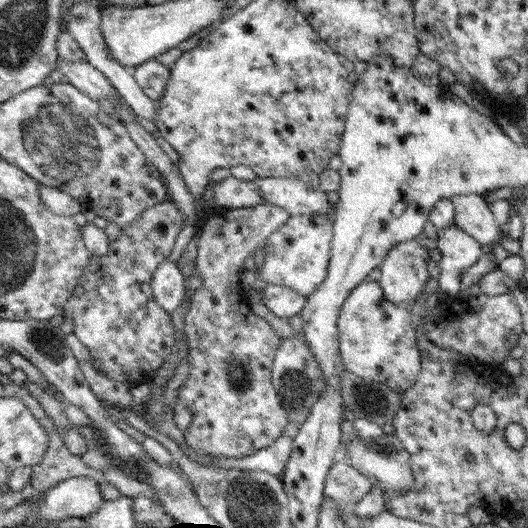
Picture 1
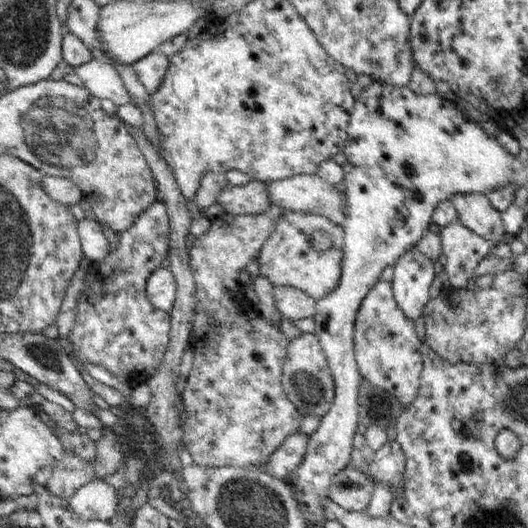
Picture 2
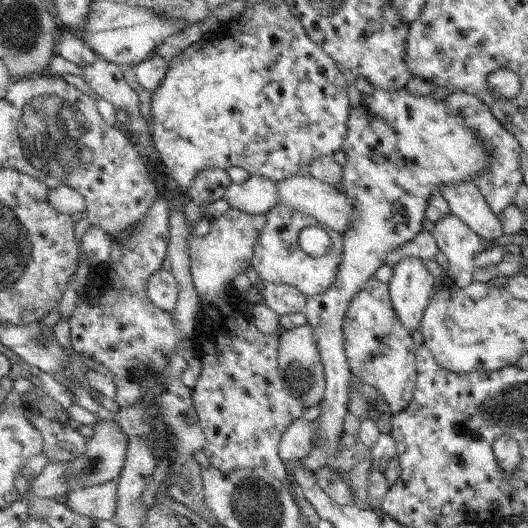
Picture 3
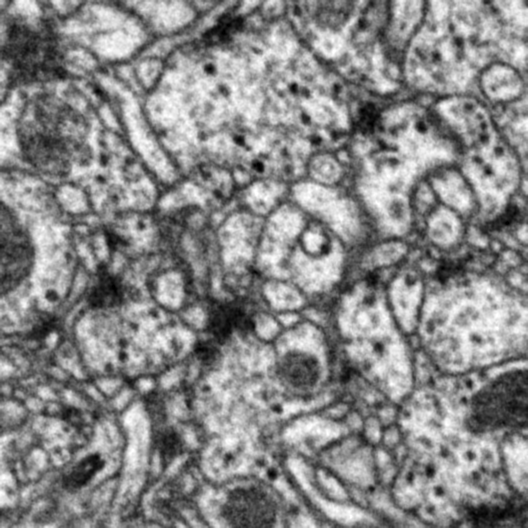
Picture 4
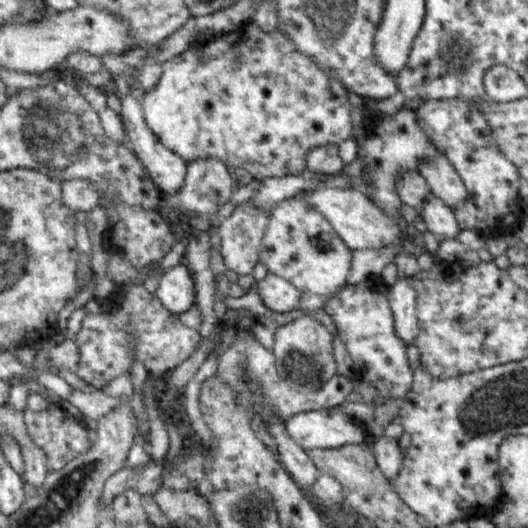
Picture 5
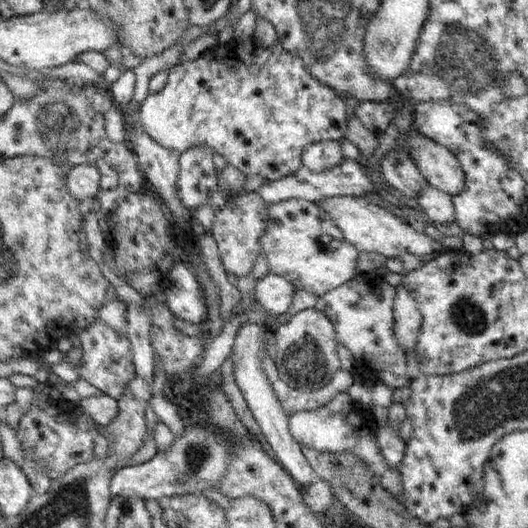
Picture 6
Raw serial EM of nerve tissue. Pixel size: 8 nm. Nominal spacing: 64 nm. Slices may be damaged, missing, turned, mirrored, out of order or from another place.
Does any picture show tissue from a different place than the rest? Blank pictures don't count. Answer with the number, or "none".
none

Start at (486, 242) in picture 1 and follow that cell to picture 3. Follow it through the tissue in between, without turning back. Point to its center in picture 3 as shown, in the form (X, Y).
(466, 200)

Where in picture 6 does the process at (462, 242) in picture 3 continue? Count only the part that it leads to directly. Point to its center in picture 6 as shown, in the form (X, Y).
(440, 207)

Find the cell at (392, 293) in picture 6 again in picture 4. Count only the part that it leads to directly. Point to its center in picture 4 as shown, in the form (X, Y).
(376, 348)

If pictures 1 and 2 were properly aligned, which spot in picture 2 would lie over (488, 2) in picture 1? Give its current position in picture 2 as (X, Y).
(481, 9)

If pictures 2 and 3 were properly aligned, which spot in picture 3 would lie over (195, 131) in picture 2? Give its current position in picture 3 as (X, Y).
(196, 131)

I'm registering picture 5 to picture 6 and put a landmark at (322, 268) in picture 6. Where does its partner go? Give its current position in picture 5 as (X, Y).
(323, 269)

